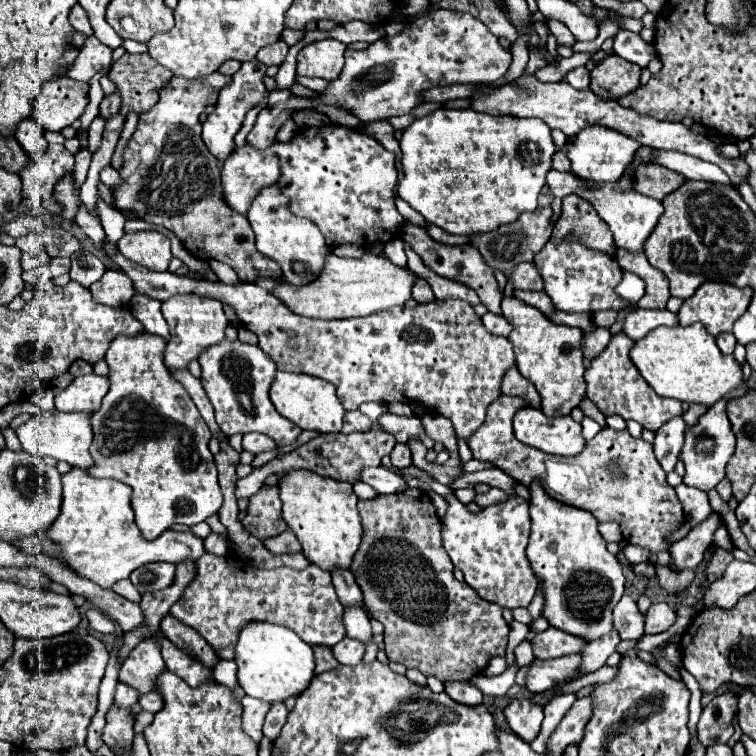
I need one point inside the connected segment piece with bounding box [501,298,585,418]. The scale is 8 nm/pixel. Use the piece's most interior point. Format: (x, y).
(549, 355)

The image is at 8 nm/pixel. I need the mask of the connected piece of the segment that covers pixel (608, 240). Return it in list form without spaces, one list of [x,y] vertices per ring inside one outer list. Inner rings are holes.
[[[579,196],[563,198],[563,214],[555,224],[553,240],[581,240],[589,248],[611,254],[617,250],[607,224]]]

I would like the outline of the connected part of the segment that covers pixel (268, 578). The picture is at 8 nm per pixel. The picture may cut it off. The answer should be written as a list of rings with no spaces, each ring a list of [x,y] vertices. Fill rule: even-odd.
[[[205,554],[197,560],[197,578],[171,606],[171,614],[195,628],[223,660],[235,658],[239,632],[249,622],[271,622],[291,628],[309,646],[335,646],[345,638],[343,606],[331,584],[331,574],[313,564],[303,570],[257,568],[235,556]]]

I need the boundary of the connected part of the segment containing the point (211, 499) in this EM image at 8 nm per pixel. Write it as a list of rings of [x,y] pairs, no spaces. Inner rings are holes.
[[[145,332],[143,336],[117,336],[107,350],[107,366],[111,388],[103,398],[101,408],[91,414],[93,442],[91,442],[91,458],[93,466],[87,470],[93,478],[113,478],[133,488],[131,508],[135,512],[135,524],[139,526],[145,540],[155,540],[161,532],[165,532],[171,524],[177,524],[177,506],[179,506],[179,524],[199,524],[205,522],[211,514],[217,514],[223,502],[221,488],[217,484],[217,468],[213,462],[213,454],[209,452],[211,430],[201,418],[197,406],[193,404],[187,390],[173,380],[165,362],[163,362],[165,340],[161,336]],[[203,456],[205,468],[197,468],[197,458]]]

